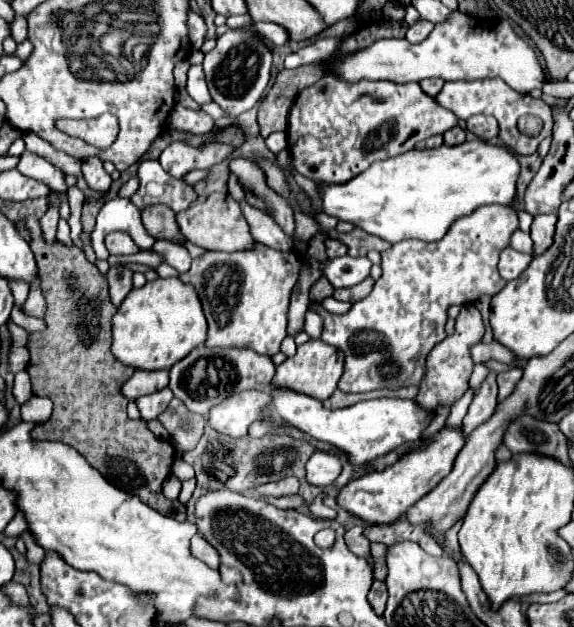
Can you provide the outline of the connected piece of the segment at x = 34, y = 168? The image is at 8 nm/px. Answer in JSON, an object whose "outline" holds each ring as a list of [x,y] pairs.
{"outline":[[[24,151],[16,169],[30,177],[30,179],[38,179],[46,185],[50,185],[54,191],[60,191],[60,193],[66,193],[68,191],[68,185],[66,185],[66,173],[60,171],[58,167],[54,167],[48,159],[36,155],[36,153],[30,153],[30,151]]]}

